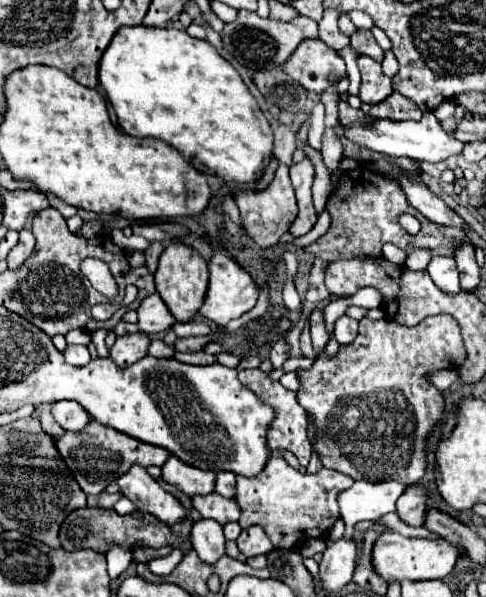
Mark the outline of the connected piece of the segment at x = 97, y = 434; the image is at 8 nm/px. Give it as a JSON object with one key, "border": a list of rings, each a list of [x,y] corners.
{"border":[[[89,422],[89,426],[81,432],[65,432],[59,438],[53,438],[59,456],[65,460],[67,468],[71,470],[73,478],[81,486],[85,494],[101,494],[107,484],[111,484],[115,478],[129,472],[133,464],[139,464],[143,468],[147,466],[163,466],[167,462],[165,450],[159,446],[145,446],[143,442],[137,442],[135,438],[129,438],[127,434],[121,434],[119,430],[109,430],[107,426],[101,426],[99,422]]]}

